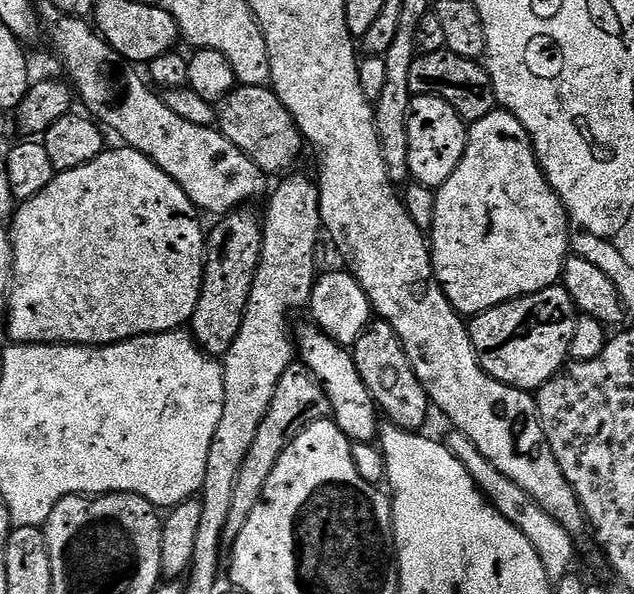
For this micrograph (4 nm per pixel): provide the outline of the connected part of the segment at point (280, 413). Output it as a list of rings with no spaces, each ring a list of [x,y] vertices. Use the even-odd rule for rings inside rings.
[[[294,362],[279,378],[279,386],[275,386],[275,396],[271,398],[271,406],[267,406],[267,414],[263,422],[259,422],[259,431],[255,434],[255,442],[251,442],[251,450],[247,450],[247,458],[243,458],[243,466],[239,470],[239,478],[235,478],[235,494],[231,501],[231,511],[227,517],[227,526],[223,530],[223,540],[232,546],[235,538],[239,538],[239,530],[247,526],[247,518],[251,518],[251,510],[259,506],[263,490],[267,486],[267,478],[271,478],[271,470],[275,470],[275,462],[279,462],[279,454],[307,426],[316,420],[326,419],[331,413],[331,402],[321,388],[321,383],[309,373],[308,368],[300,362]]]

